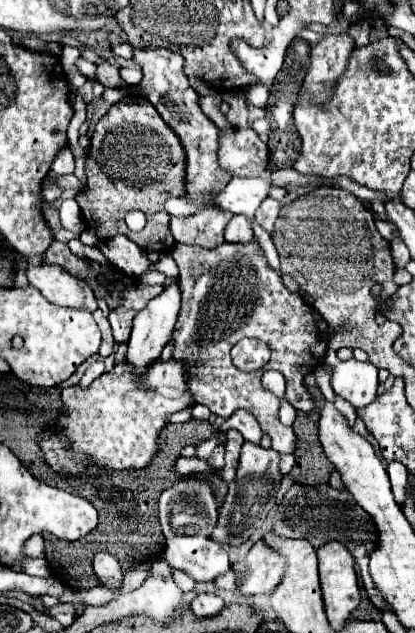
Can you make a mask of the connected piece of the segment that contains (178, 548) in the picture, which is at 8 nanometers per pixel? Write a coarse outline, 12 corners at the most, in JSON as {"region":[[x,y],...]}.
{"region":[[209,474],[183,476],[159,496],[171,568],[209,582],[229,570],[211,538]]}

